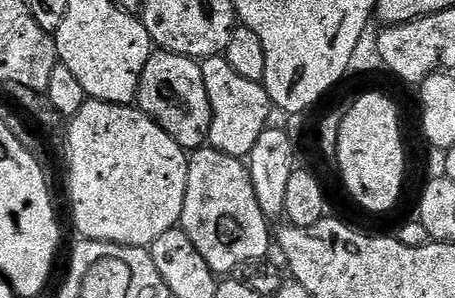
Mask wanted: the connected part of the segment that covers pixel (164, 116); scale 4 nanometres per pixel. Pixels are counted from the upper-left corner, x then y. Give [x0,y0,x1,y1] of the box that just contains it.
[136,54,212,152]

